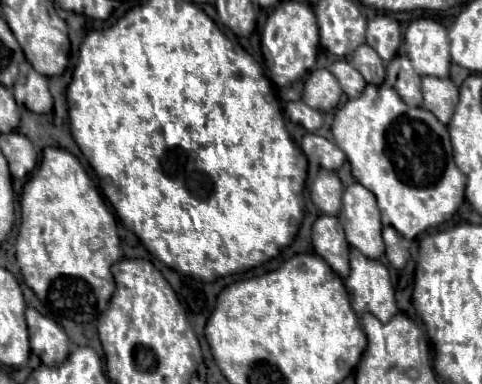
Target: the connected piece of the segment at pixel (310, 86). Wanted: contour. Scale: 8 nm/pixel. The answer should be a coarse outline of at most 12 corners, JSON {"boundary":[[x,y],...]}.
{"boundary":[[329,70],[309,74],[303,102],[319,112],[339,104],[341,86]]}

